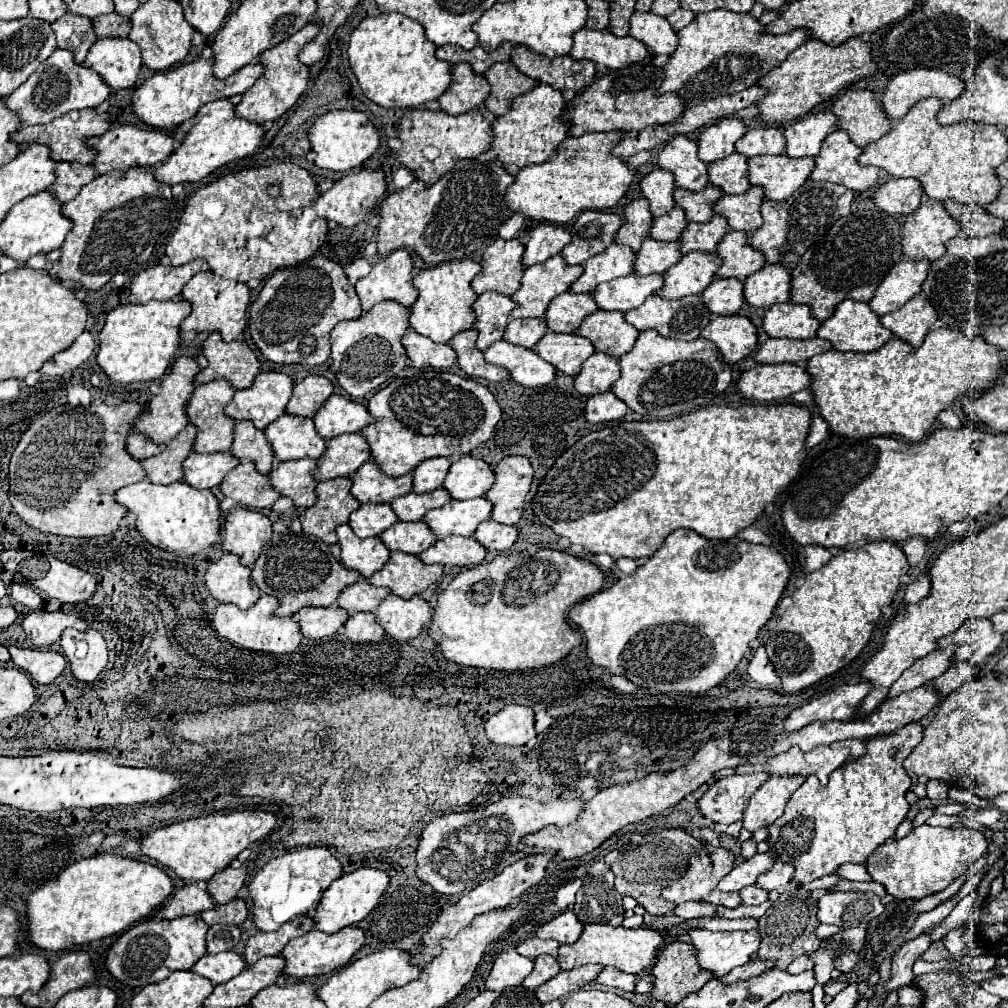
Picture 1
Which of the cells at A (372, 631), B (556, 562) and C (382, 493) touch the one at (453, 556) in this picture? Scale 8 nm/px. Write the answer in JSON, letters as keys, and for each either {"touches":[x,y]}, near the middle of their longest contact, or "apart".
{"A":"apart","B":{"touches":[469,566]},"C":"apart"}

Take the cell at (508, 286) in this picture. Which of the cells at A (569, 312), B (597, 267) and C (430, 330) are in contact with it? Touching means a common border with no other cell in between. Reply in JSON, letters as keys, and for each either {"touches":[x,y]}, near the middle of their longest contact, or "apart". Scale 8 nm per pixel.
{"A":"apart","B":"apart","C":{"touches":[473,279]}}

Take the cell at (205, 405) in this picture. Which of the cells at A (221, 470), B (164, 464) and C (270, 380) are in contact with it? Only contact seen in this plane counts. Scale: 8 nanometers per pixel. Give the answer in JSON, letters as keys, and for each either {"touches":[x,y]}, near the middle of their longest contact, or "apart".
{"A":{"touches":[211,452]},"B":{"touches":[196,436]},"C":{"touches":[225,411]}}

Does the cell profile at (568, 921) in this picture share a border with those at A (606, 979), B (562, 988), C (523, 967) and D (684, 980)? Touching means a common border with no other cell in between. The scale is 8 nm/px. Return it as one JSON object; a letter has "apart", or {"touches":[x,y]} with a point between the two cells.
{"A":"apart","B":"apart","C":"apart","D":"apart"}

